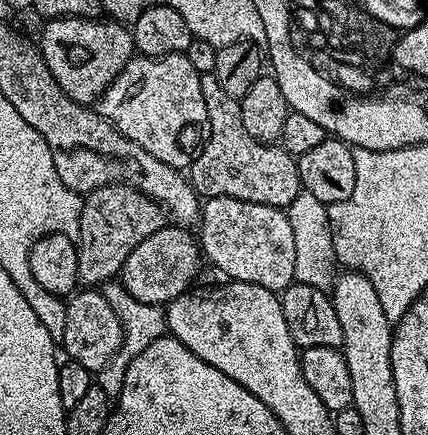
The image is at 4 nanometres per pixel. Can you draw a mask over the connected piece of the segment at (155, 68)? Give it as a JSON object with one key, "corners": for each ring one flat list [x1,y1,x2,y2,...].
{"corners":[[185,53,162,57,134,55,99,98,99,112,124,137,139,143,143,151,151,151,155,159,184,170,190,164,191,157,181,150,180,133,188,125,204,126,207,122,201,74,191,67,191,59]]}

